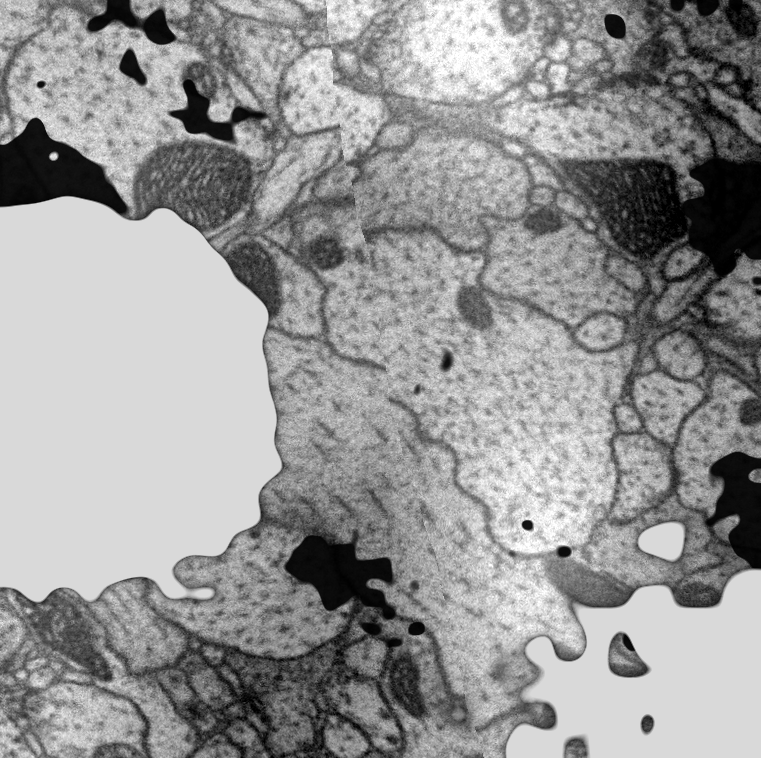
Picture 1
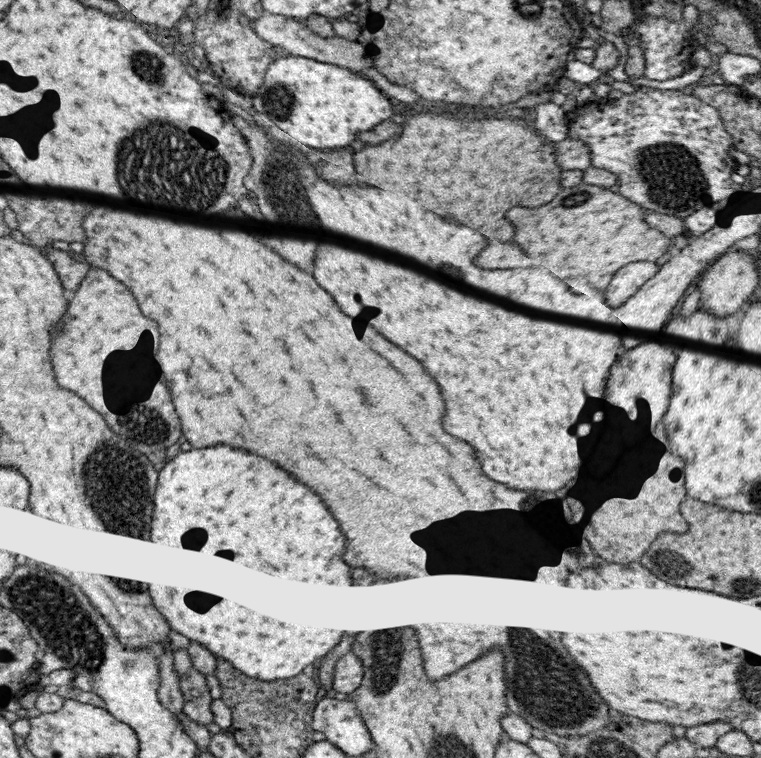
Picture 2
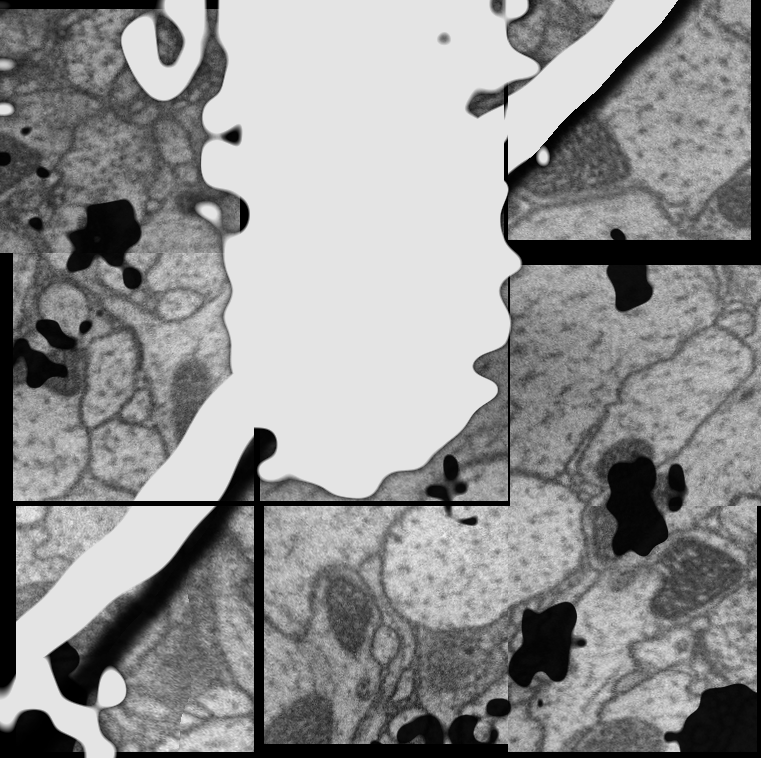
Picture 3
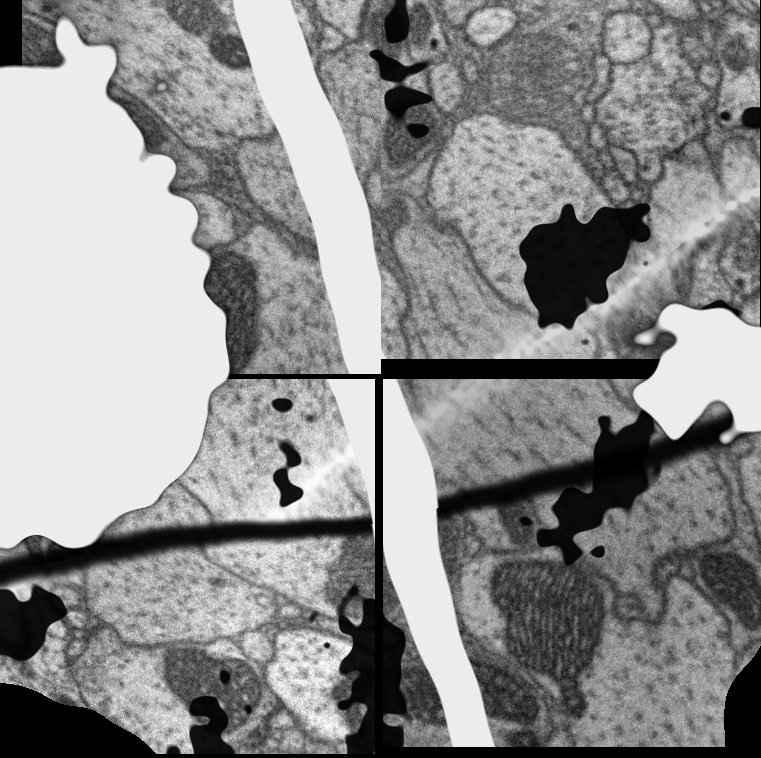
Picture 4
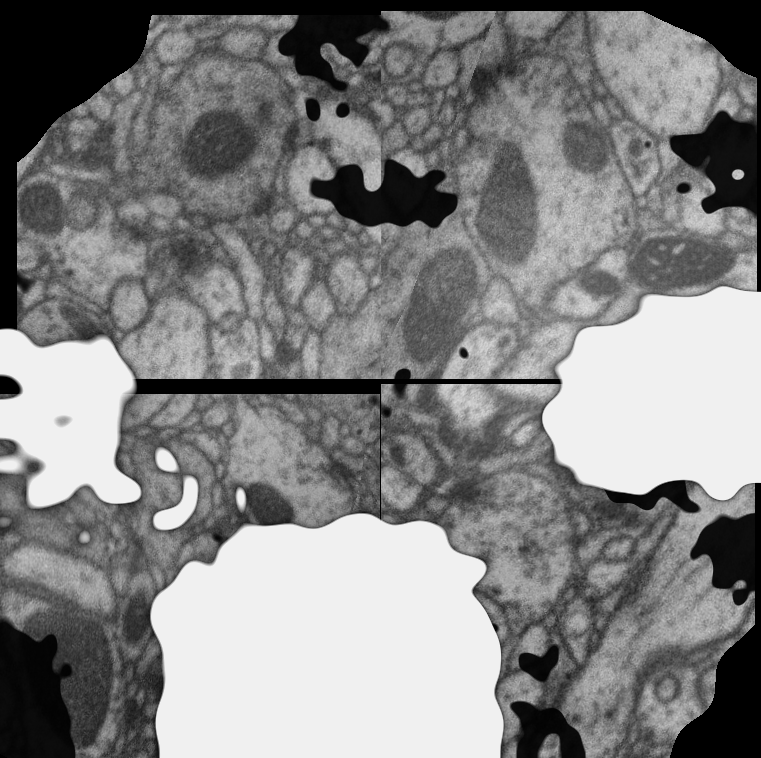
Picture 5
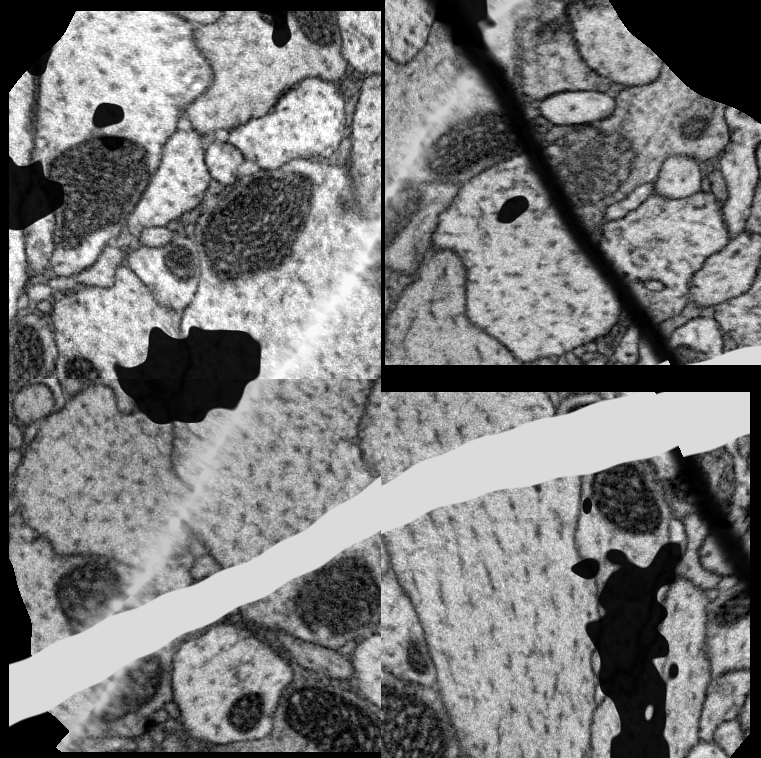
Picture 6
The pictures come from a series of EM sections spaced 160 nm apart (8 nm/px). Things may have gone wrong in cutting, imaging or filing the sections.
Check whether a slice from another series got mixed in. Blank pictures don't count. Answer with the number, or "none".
5

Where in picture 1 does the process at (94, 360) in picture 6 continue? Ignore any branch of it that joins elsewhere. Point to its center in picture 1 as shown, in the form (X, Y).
(548, 260)

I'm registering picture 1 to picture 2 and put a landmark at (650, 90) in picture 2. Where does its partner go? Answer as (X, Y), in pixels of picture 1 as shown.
(637, 96)

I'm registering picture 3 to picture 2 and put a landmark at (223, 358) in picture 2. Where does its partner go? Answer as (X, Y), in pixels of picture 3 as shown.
(535, 402)

